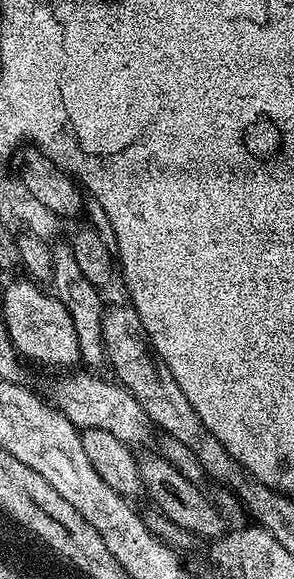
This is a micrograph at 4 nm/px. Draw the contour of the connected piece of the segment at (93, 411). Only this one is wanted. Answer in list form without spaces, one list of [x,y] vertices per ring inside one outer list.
[[[96,373],[73,374],[66,382],[61,382],[54,388],[53,394],[57,400],[56,407],[65,415],[72,426],[84,430],[102,430],[111,432],[115,440],[130,448],[149,448],[155,435],[153,421],[143,412],[139,400],[131,396],[131,392],[108,377],[97,378]]]

